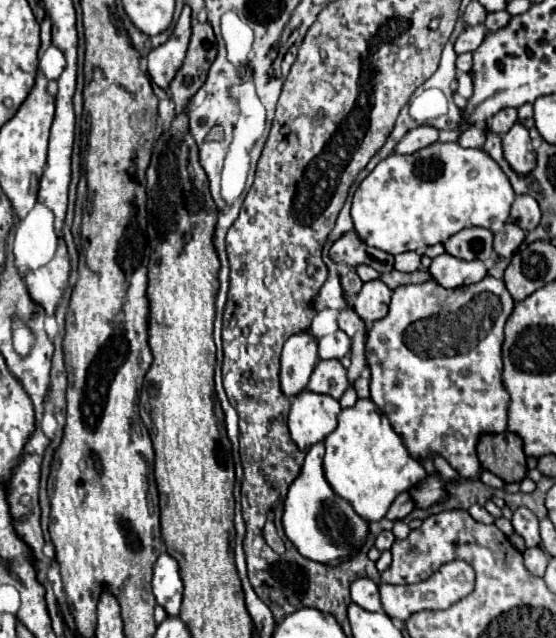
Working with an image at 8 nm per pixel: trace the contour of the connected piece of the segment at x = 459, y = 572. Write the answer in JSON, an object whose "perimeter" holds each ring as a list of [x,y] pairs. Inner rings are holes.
{"perimeter":[[[450,561],[442,565],[428,581],[416,585],[380,585],[380,597],[384,613],[390,619],[406,621],[410,615],[418,611],[432,611],[432,609],[448,609],[452,603],[460,601],[474,589],[474,569],[466,561]]]}

